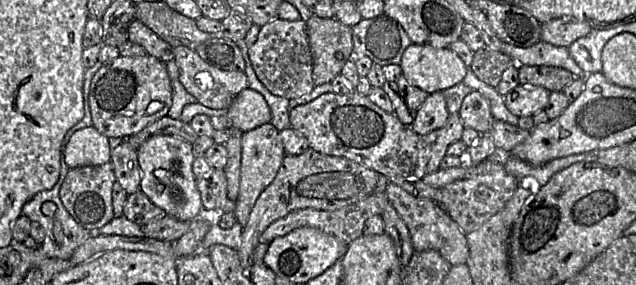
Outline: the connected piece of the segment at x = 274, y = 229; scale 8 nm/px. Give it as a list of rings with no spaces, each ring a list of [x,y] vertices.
[[[374,192],[372,195],[355,204],[334,211],[323,211],[311,208],[292,211],[285,217],[279,218],[271,223],[260,235],[259,243],[269,244],[277,237],[285,236],[297,228],[308,226],[332,235],[348,246],[355,239],[363,235],[365,221],[375,215],[381,216],[388,205],[391,205],[391,203],[386,197],[385,192]]]

